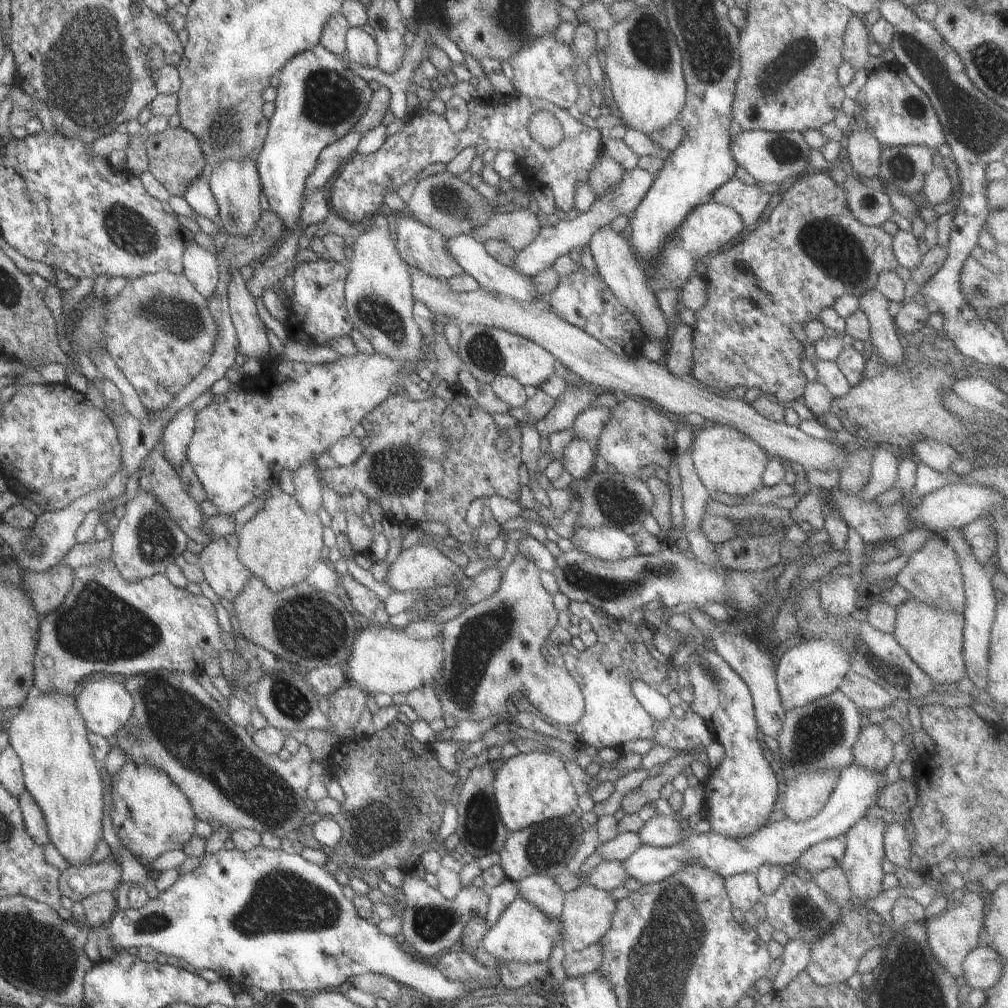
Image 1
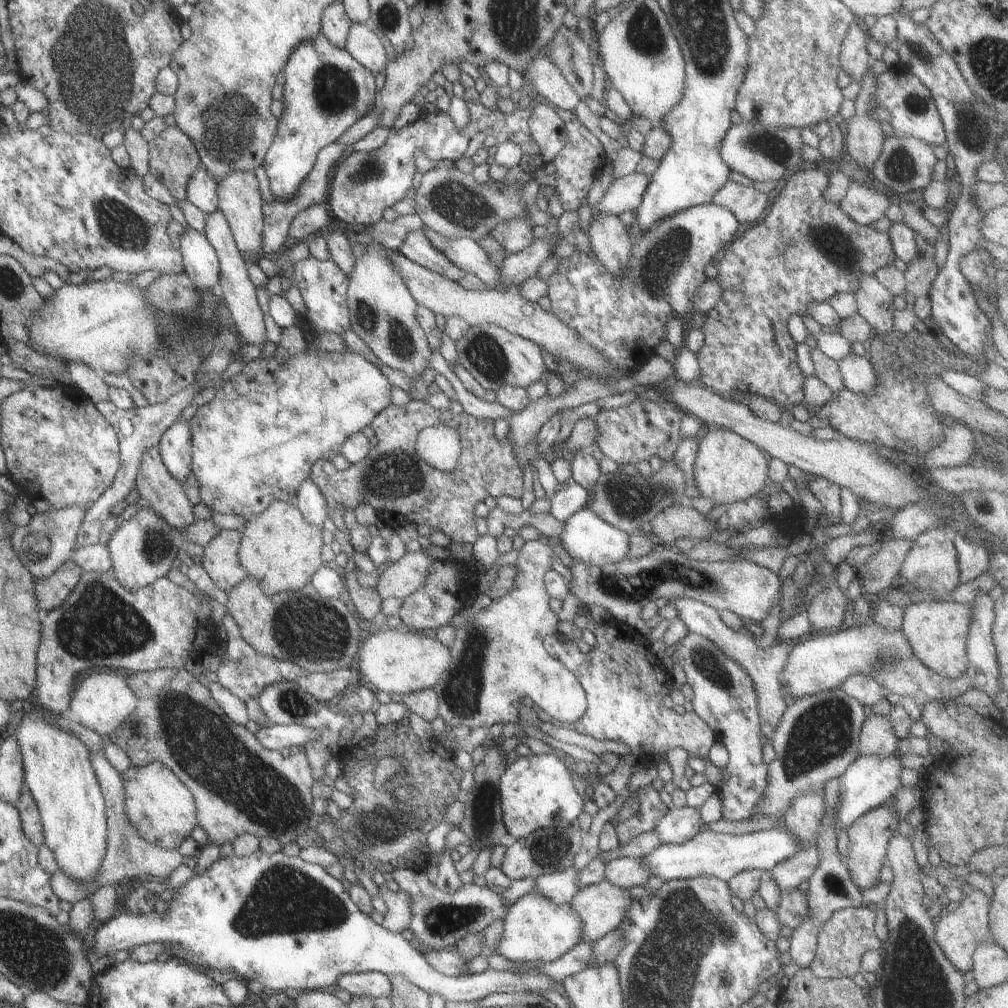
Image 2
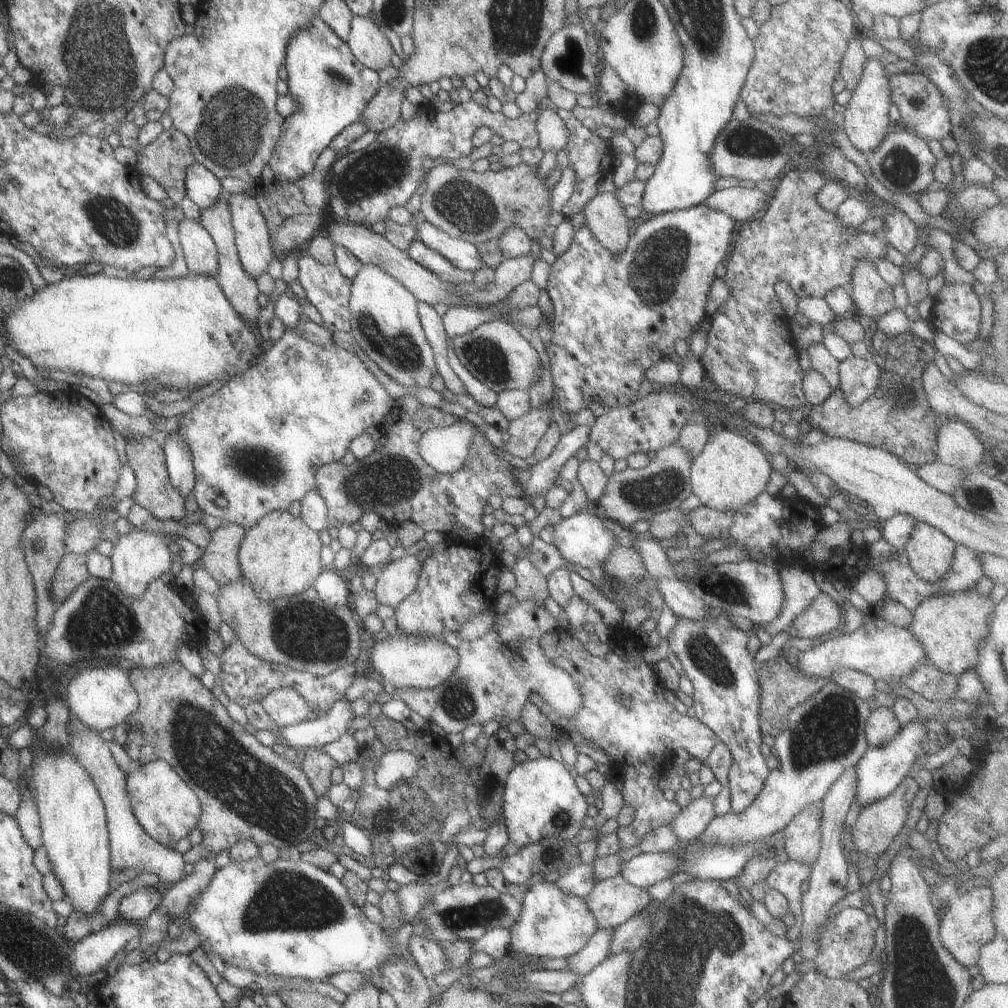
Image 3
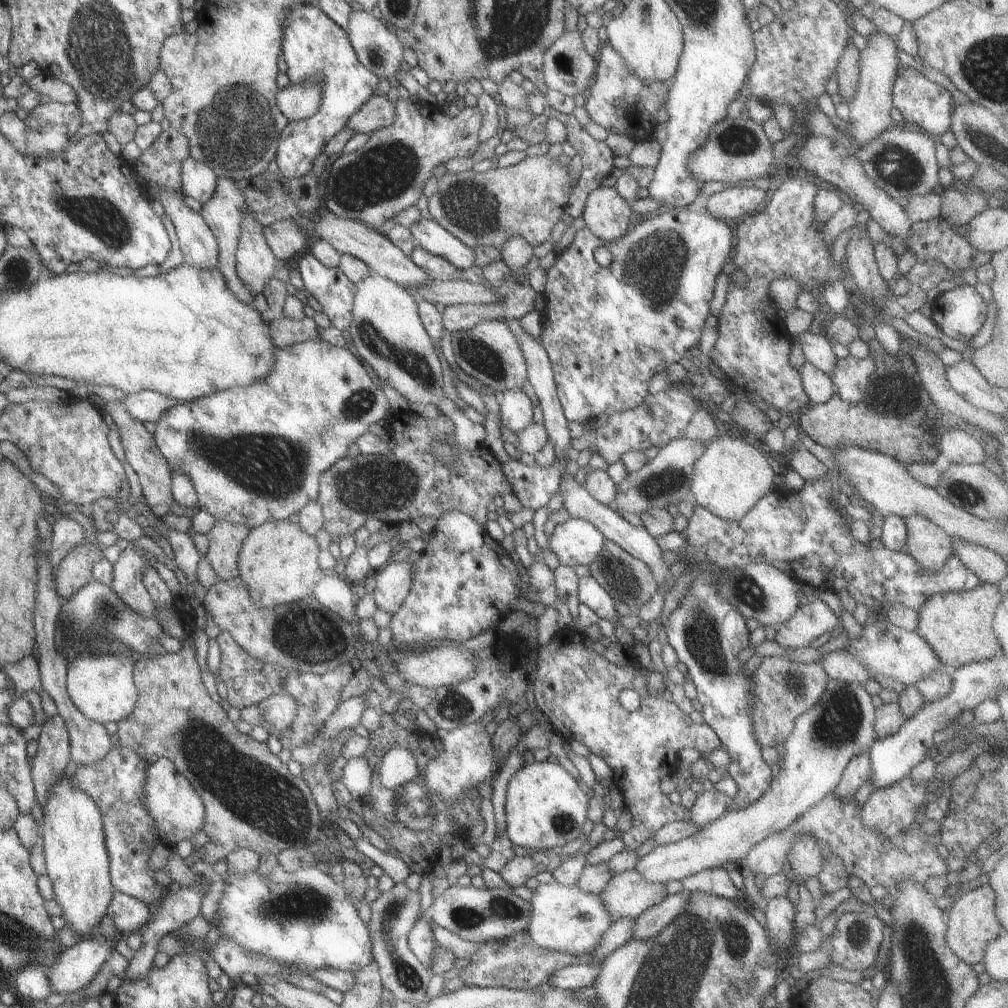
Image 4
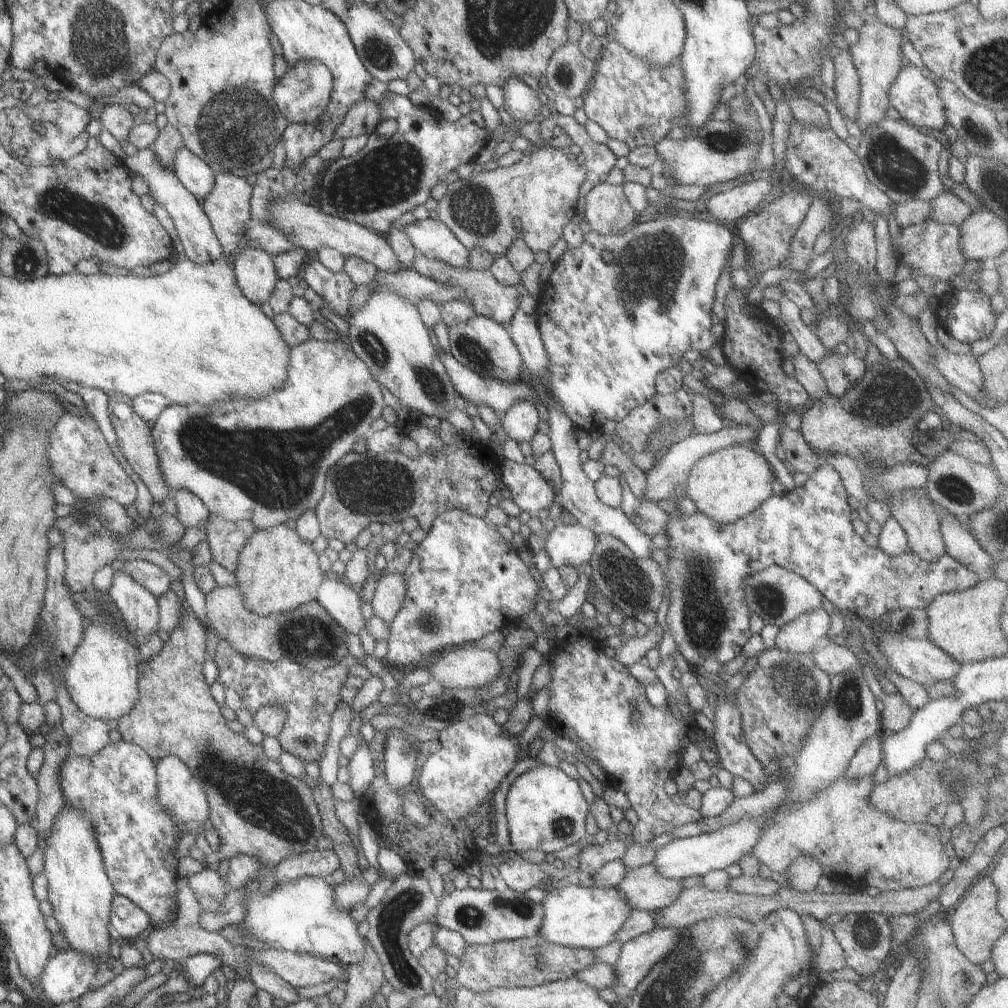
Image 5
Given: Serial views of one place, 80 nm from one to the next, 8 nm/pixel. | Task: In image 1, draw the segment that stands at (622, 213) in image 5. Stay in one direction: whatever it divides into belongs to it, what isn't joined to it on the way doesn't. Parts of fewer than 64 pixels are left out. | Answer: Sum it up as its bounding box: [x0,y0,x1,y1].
[587,225,669,340]

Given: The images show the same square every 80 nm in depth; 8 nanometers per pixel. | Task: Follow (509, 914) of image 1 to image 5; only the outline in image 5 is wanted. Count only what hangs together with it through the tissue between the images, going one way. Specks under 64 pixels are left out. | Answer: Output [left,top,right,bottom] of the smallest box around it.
[539,883,630,949]

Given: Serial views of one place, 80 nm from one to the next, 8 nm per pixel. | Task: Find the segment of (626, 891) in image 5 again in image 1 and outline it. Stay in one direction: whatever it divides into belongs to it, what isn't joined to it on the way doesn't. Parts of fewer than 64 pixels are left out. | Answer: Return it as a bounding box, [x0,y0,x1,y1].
[557,884,616,954]

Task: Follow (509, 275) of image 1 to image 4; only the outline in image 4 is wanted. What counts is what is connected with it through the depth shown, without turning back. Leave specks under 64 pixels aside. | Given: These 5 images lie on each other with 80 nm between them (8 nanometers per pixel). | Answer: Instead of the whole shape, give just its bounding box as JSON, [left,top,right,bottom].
[407,219,474,269]

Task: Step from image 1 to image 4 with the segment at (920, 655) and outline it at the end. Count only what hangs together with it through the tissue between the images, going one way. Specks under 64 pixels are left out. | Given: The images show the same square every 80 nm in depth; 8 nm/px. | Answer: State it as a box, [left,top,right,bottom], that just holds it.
[913,582,1001,671]

